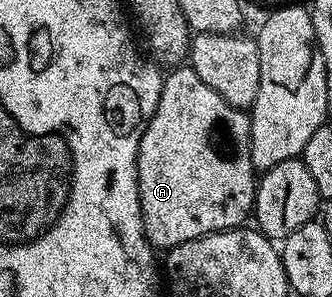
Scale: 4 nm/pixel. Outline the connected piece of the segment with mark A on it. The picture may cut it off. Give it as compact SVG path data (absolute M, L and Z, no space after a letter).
M188 64L179 65L171 74L168 74L168 80L163 81L160 100L152 120L144 128L142 139L138 145L138 191L140 192L140 212L142 213L142 223L146 239L150 245L159 251L165 252L174 246L184 244L188 240L196 240L205 234L215 234L221 230L233 230L241 227L245 218L251 217L254 209L254 191L256 189L256 171L252 164L252 152L250 151L250 116L245 110L238 110L228 100L216 96L200 76Z

